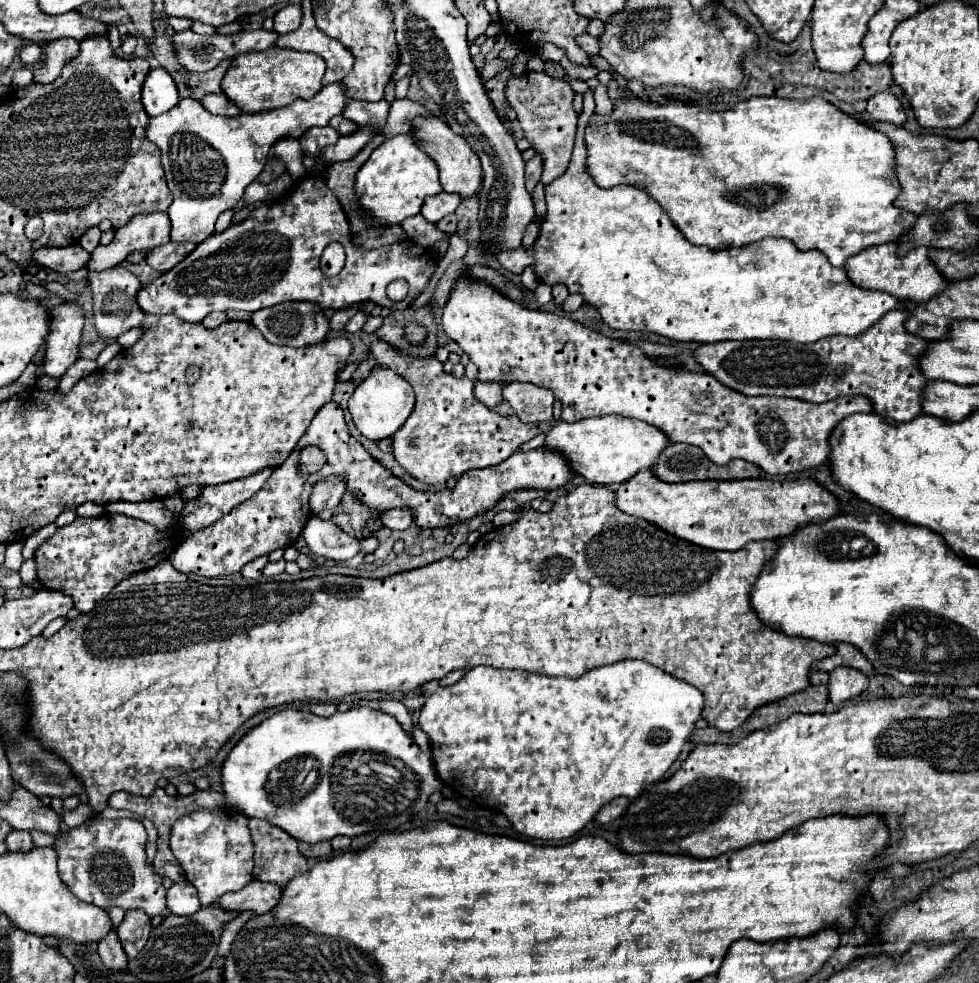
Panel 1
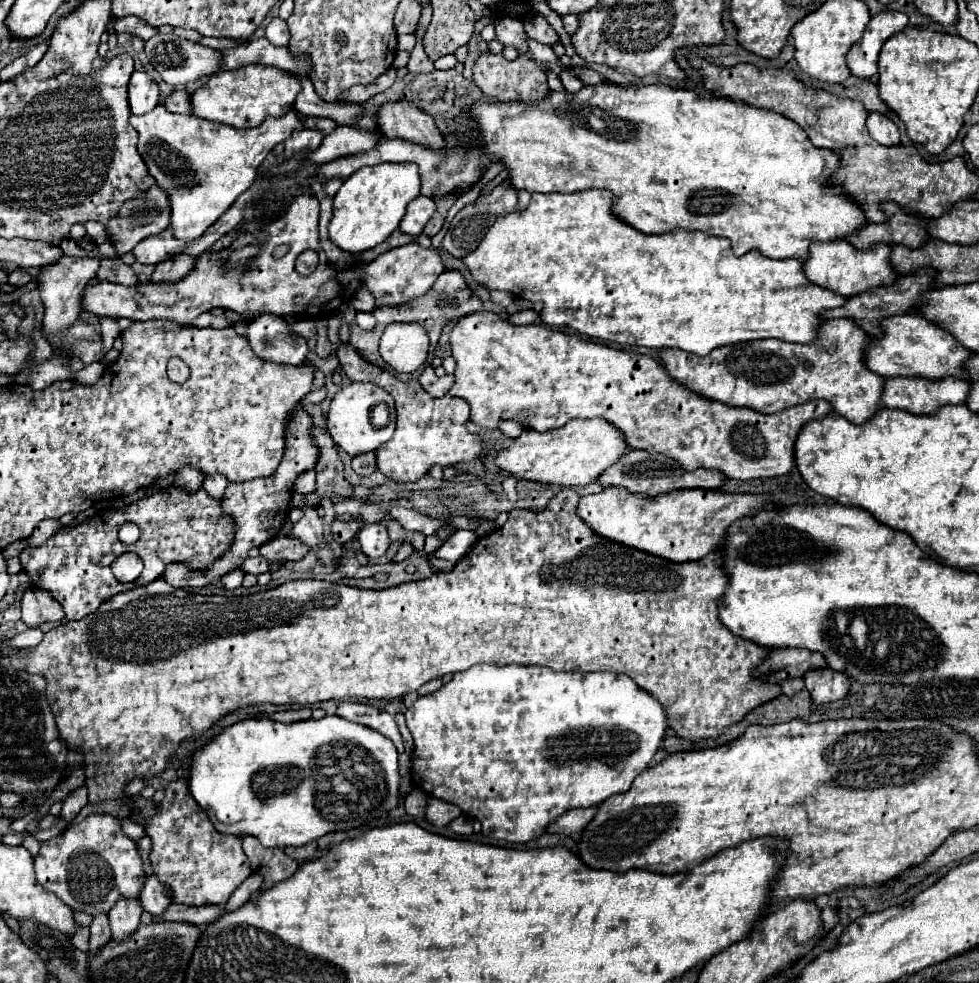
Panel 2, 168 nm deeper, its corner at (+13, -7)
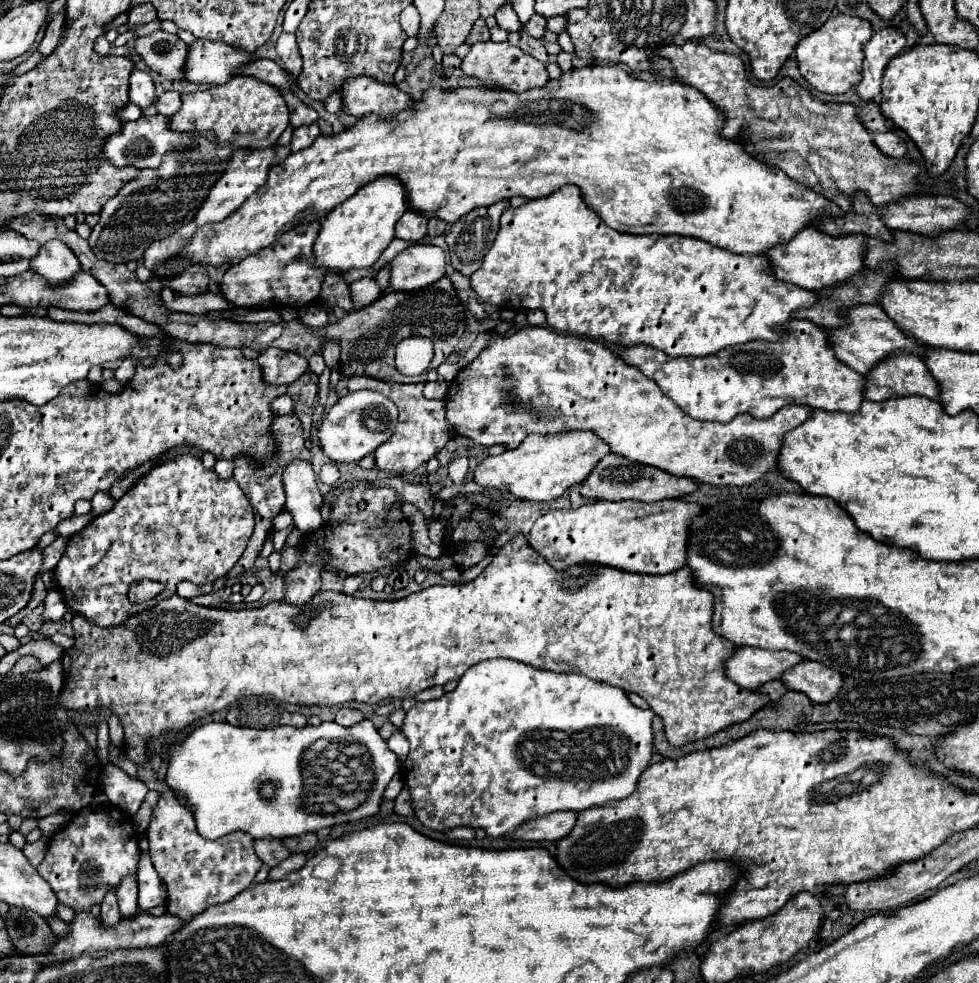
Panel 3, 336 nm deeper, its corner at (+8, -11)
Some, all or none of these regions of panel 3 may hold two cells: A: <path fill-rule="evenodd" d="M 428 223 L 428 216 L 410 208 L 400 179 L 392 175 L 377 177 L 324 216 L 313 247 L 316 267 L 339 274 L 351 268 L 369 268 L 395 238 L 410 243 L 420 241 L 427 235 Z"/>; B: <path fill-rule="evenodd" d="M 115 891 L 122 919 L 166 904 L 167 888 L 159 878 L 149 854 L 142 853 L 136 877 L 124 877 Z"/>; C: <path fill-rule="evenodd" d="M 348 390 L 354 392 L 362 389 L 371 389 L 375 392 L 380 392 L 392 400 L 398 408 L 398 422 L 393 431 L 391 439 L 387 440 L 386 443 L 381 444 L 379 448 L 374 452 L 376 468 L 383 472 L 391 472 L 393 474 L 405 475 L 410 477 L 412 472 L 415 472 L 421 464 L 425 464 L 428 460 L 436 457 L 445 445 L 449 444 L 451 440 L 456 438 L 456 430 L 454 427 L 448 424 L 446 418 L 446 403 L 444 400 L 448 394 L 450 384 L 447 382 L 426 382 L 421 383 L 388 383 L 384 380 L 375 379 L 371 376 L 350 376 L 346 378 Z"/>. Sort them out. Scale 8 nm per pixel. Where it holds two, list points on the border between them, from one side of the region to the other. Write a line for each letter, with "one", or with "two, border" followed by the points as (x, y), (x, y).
A: two, border (409, 207), (395, 224), (394, 235), (396, 237)
B: two, border (136, 877), (138, 887), (137, 902), (140, 910)
C: two, border (424, 384), (422, 393), (426, 397), (443, 400)

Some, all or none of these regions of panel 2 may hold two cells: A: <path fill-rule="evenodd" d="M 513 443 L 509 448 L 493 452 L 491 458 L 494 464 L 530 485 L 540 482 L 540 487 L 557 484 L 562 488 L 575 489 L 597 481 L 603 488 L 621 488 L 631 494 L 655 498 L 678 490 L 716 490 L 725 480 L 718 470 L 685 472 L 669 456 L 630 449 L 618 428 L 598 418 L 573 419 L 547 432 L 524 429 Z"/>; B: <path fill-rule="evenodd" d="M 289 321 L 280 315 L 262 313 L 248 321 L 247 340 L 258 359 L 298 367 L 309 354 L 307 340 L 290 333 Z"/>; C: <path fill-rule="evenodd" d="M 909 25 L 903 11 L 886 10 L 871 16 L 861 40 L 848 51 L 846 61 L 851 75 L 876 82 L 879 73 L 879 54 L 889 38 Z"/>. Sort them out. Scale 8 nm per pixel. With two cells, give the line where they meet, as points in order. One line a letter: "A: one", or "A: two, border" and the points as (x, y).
A: two, border (631, 449), (624, 452), (597, 480)
B: one
C: one

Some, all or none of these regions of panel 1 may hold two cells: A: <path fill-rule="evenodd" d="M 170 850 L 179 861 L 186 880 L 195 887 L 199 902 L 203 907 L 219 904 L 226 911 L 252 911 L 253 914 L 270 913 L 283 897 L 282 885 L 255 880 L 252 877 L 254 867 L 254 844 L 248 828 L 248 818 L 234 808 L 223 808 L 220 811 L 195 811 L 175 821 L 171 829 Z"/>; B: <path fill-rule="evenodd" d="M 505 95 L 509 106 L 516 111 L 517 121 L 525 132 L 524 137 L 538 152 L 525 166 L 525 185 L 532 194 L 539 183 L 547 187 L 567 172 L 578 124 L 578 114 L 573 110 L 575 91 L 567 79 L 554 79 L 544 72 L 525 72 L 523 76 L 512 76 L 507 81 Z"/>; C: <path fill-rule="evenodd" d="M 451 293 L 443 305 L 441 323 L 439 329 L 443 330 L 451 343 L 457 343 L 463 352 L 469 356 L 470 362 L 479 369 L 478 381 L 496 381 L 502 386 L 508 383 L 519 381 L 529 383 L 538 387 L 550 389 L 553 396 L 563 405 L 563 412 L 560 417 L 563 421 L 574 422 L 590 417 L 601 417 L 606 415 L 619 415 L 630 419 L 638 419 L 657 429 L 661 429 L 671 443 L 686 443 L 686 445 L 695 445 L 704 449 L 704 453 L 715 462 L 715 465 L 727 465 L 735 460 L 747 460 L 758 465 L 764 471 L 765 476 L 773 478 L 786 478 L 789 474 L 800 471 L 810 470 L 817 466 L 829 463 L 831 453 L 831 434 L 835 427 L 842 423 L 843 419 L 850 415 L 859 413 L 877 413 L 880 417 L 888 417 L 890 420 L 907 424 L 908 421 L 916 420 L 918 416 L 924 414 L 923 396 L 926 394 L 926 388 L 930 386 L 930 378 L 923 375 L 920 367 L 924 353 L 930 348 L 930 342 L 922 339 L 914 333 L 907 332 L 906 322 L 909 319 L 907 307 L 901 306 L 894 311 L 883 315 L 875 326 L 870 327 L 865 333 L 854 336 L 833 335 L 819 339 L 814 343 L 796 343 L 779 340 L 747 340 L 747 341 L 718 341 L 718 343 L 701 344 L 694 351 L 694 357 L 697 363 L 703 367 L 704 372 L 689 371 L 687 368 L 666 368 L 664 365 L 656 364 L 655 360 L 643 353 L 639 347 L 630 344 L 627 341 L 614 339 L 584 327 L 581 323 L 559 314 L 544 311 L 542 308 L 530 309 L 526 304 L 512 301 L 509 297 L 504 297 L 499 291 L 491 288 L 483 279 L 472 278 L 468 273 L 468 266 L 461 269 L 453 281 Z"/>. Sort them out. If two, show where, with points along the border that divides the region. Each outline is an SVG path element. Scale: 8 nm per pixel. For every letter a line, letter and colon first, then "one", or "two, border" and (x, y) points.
A: two, border (253, 879), (241, 889), (227, 892), (218, 903)
B: two, border (537, 154), (542, 157), (540, 182)
C: two, border (704, 372), (747, 395), (789, 396), (817, 403), (842, 396), (864, 395), (874, 411)

